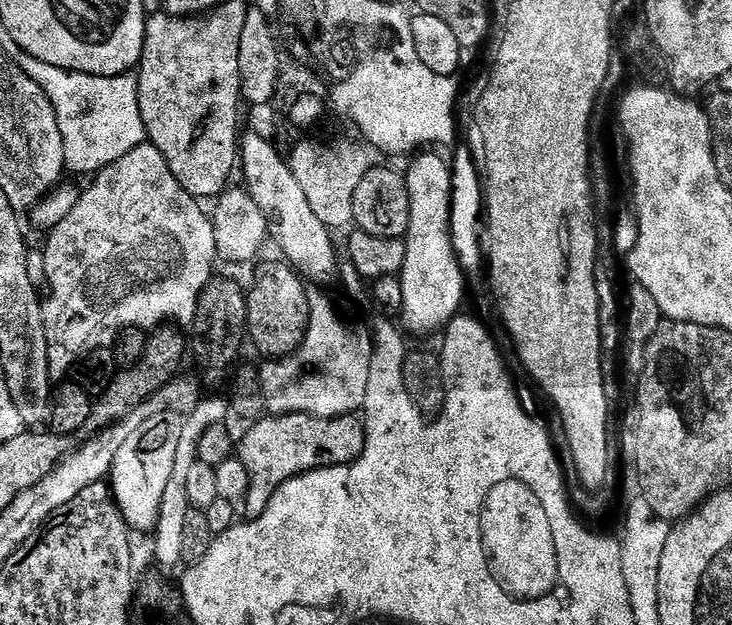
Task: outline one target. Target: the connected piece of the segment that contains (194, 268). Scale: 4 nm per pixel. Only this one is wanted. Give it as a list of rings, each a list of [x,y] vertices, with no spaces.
[[[150,142],[139,144],[130,154],[118,158],[110,166],[106,166],[101,172],[95,173],[92,185],[86,187],[80,193],[80,201],[47,233],[48,245],[42,248],[46,258],[46,288],[55,290],[56,300],[43,301],[44,325],[46,326],[46,346],[48,347],[48,361],[50,362],[50,374],[53,381],[60,382],[71,373],[72,367],[83,358],[99,348],[112,348],[115,345],[116,337],[124,328],[142,328],[145,330],[155,329],[165,322],[175,322],[180,326],[191,326],[194,322],[194,314],[198,310],[198,302],[202,290],[212,281],[214,269],[212,267],[218,264],[216,254],[216,243],[214,242],[214,226],[212,217],[207,211],[200,209],[201,201],[195,196],[191,196],[174,178],[166,158],[162,158],[160,151]]]

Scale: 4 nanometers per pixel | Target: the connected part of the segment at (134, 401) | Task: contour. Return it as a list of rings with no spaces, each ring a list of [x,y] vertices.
[[[160,326],[149,335],[146,342],[146,350],[133,368],[125,368],[117,371],[114,382],[107,385],[98,399],[93,403],[92,413],[88,419],[88,428],[99,430],[108,427],[115,421],[120,421],[130,411],[139,406],[144,400],[148,400],[151,396],[162,390],[164,386],[181,375],[182,368],[180,363],[184,360],[184,355],[187,357],[190,352],[190,344],[180,332],[181,329],[176,326]]]

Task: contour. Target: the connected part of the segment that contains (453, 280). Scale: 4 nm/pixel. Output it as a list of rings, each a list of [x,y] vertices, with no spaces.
[[[419,156],[406,168],[410,226],[404,240],[406,262],[398,274],[402,282],[402,321],[403,327],[412,332],[439,333],[461,311],[466,285],[452,245],[452,169],[440,156]]]

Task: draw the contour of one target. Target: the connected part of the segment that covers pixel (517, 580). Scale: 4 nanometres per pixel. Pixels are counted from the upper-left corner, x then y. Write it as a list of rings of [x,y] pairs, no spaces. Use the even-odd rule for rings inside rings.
[[[506,481],[491,488],[480,511],[480,537],[493,583],[502,586],[504,592],[513,599],[545,599],[559,585],[560,563],[554,546],[556,539],[554,520],[549,510],[542,507],[538,496],[534,495],[526,484]]]

